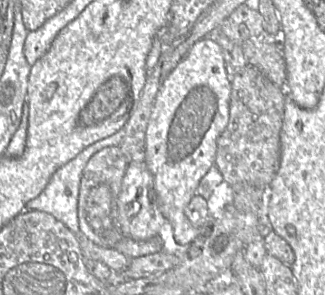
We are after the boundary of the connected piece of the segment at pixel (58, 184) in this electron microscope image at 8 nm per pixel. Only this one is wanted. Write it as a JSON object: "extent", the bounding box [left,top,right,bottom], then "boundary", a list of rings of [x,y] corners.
{"extent":[26,135,120,238],"boundary":[[[111,135],[85,148],[76,157],[55,171],[44,190],[36,198],[27,202],[26,210],[37,210],[51,214],[72,231],[77,238],[77,234],[82,232],[78,221],[78,199],[83,170],[94,154],[106,147],[119,146],[120,143],[118,139],[112,138]]]}

